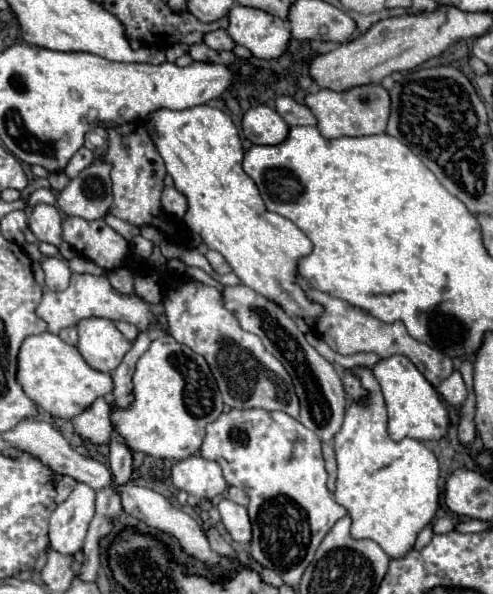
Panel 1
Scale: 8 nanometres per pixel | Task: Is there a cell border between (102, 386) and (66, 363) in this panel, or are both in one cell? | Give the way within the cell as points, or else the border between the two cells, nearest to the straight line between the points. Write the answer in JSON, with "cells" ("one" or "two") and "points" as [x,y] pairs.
{"cells":"one","points":[[86,371]]}

